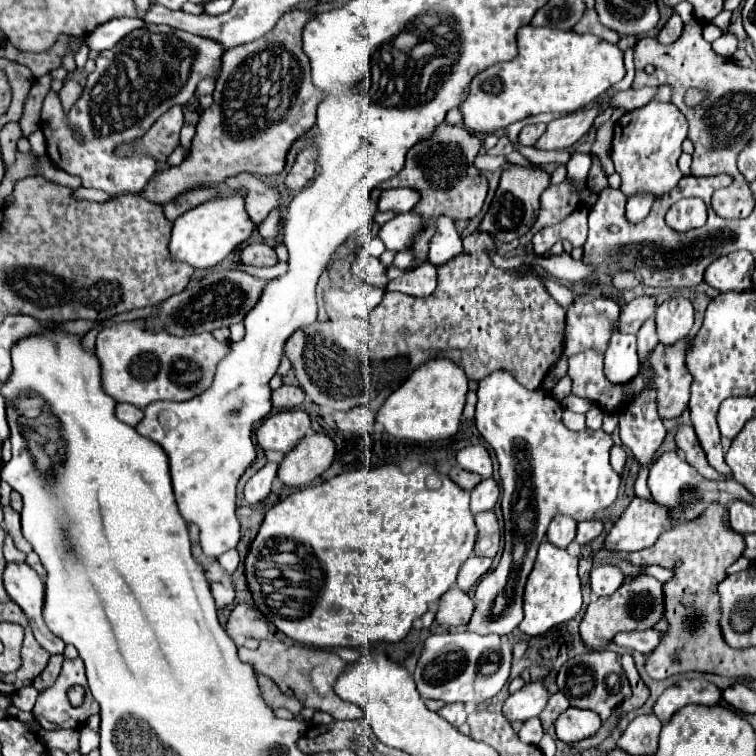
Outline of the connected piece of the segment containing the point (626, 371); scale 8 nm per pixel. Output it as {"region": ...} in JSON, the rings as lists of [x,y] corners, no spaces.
{"region":[[[615,332],[605,354],[605,376],[613,384],[629,384],[639,372],[635,334]]]}

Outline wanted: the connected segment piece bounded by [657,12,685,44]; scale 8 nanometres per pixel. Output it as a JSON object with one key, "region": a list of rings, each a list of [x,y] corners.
{"region":[[[673,12],[673,16],[665,22],[665,26],[659,30],[659,34],[657,34],[657,40],[661,42],[661,44],[671,44],[671,42],[675,42],[683,31],[684,22],[677,12]]]}

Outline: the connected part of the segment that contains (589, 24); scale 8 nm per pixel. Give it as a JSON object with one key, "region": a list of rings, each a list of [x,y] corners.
{"region":[[[587,8],[587,14],[581,18],[581,22],[573,30],[579,34],[595,34],[607,42],[619,42],[621,40],[619,32],[615,32],[615,30],[611,30],[599,22],[597,12],[593,8]]]}

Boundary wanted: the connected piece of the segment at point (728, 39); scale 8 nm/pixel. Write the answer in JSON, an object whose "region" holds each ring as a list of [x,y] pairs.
{"region":[[[727,34],[727,36],[717,38],[717,40],[713,42],[713,48],[715,48],[721,56],[729,58],[729,56],[733,56],[733,52],[735,52],[735,48],[737,48],[737,40],[735,40],[731,34]]]}

